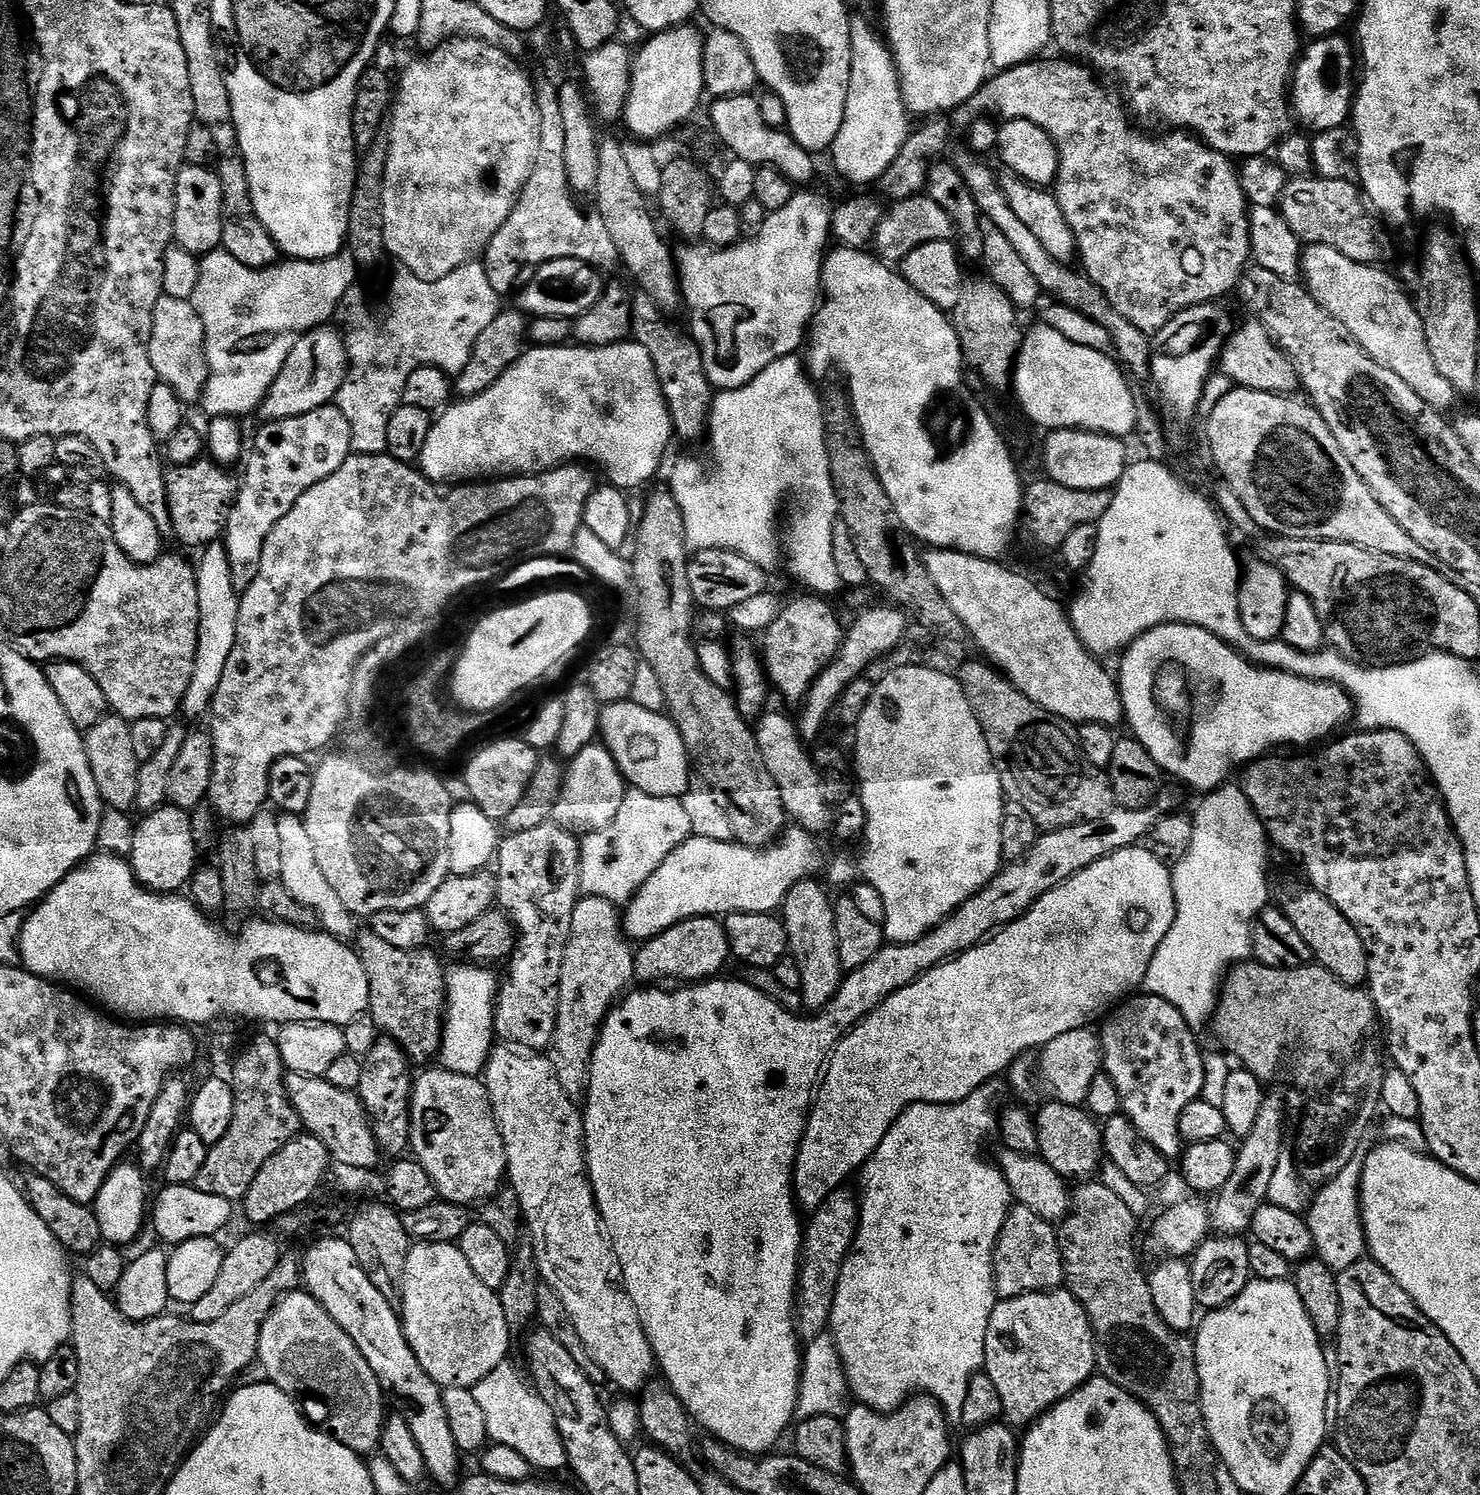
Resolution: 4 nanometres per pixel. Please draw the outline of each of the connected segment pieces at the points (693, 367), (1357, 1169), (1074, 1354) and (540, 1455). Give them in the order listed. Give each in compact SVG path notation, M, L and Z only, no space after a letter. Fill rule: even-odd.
M643 294L631 297L630 311L632 326L630 336L633 341L650 354L654 362L654 370L662 386L662 392L672 415L672 426L677 437L684 440L696 440L705 435L708 430L708 415L712 413L712 398L714 389L708 381L708 375L702 362L700 347L696 341L684 336L672 325L673 321L658 310L654 302Z
M1366 1140L1361 1141L1358 1153L1350 1158L1350 1162L1340 1174L1330 1183L1323 1185L1316 1196L1313 1195L1306 1212L1305 1220L1311 1237L1314 1238L1316 1258L1335 1274L1365 1259L1368 1252L1360 1204L1362 1170L1365 1169L1365 1160L1372 1149L1371 1143L1368 1143Z
M1053 1290L1000 1300L986 1330L983 1371L998 1389L1003 1419L1018 1430L1031 1427L1058 1401L1074 1394L1097 1371L1096 1335L1078 1298L1067 1290Z
M499 1364L473 1388L476 1402L486 1417L489 1439L494 1444L516 1450L537 1471L564 1470L567 1467L568 1455L565 1452L564 1439L558 1434L557 1423L554 1422L550 1406L510 1364Z

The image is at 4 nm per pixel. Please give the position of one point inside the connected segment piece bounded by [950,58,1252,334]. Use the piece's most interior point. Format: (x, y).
(1162, 225)

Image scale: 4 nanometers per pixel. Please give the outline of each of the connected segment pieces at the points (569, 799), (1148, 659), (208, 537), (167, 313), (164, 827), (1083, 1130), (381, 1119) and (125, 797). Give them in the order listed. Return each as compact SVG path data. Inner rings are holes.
M594 742L577 756L571 757L564 773L562 794L552 811L552 820L559 828L571 832L577 838L598 834L606 830L614 818L618 818L625 791L626 781L614 758L603 743Z
M1163 624L1152 628L1123 649L1120 658L1118 687L1124 703L1124 720L1132 727L1131 735L1146 746L1161 772L1189 784L1199 794L1216 791L1235 768L1243 769L1279 749L1279 744L1319 745L1327 741L1336 734L1331 732L1338 731L1354 716L1352 698L1339 684L1303 680L1288 672L1259 668L1225 640L1198 626Z
M208 458L198 459L190 465L172 466L165 471L168 513L172 519L171 535L177 536L186 547L203 550L223 537L238 487L237 477L228 472L231 471L227 467Z
M160 297L158 306L154 306L152 337L148 343L150 362L156 371L159 383L170 386L180 399L181 405L189 406L203 397L208 381L208 359L204 353L204 327L202 318L198 318L191 300Z
M165 806L157 812L147 813L135 825L133 850L130 855L132 872L136 880L149 892L176 894L189 887L196 865L196 832L192 820L183 808Z
M1047 1102L1035 1113L1038 1130L1039 1157L1045 1160L1064 1180L1088 1182L1105 1159L1102 1128L1090 1111L1075 1104ZM1076 1180L1076 1181L1075 1181Z
M387 1038L377 1040L362 1057L362 1082L358 1089L360 1101L368 1111L372 1129L385 1157L400 1158L409 1151L412 1139L412 1086L414 1083L413 1061Z
M106 714L83 733L86 758L90 762L90 774L94 774L94 782L98 786L101 800L107 807L127 814L136 807L138 770L142 763L138 754L134 754L134 745L130 739L131 729L131 723L124 717Z

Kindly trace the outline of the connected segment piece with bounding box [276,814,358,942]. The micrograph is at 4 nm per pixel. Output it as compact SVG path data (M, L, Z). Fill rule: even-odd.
M280 814L277 815L276 821L282 853L280 883L286 886L286 890L290 890L290 894L294 894L294 898L298 898L298 902L302 902L302 906L314 910L319 927L323 931L339 940L351 941L358 931L357 917L353 916L350 910L346 910L342 898L338 898L338 893L334 886L330 886L326 874L322 874L322 866L318 866L318 857L314 854L314 841L310 834L306 834L303 819L296 814Z

